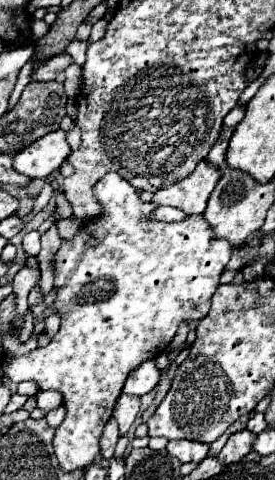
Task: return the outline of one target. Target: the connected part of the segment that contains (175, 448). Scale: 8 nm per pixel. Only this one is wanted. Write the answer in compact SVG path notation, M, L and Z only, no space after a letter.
M176 439L176 441L170 441L166 449L168 449L170 455L178 457L182 463L200 463L200 461L206 457L210 445L200 443L200 441Z

